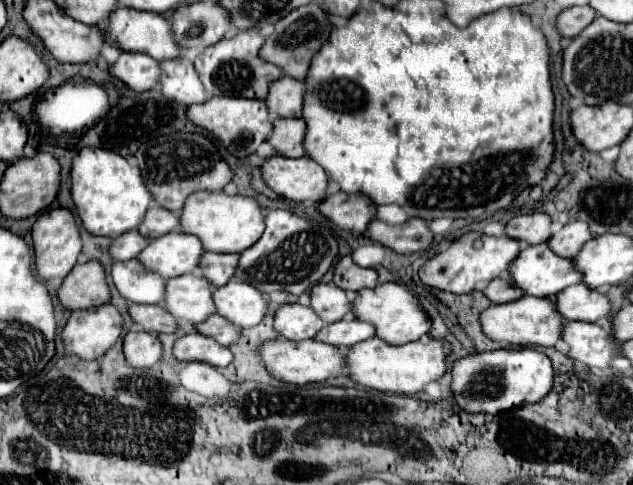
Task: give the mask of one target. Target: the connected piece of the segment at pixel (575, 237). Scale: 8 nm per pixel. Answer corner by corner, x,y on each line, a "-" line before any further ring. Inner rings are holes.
573,221
573,223
567,223
565,227
561,227
557,233
553,233
547,241
549,249
555,251
555,255
559,257
567,257
567,259
573,259
581,245
585,241
589,241
591,233
589,233
589,227
587,223
583,221

